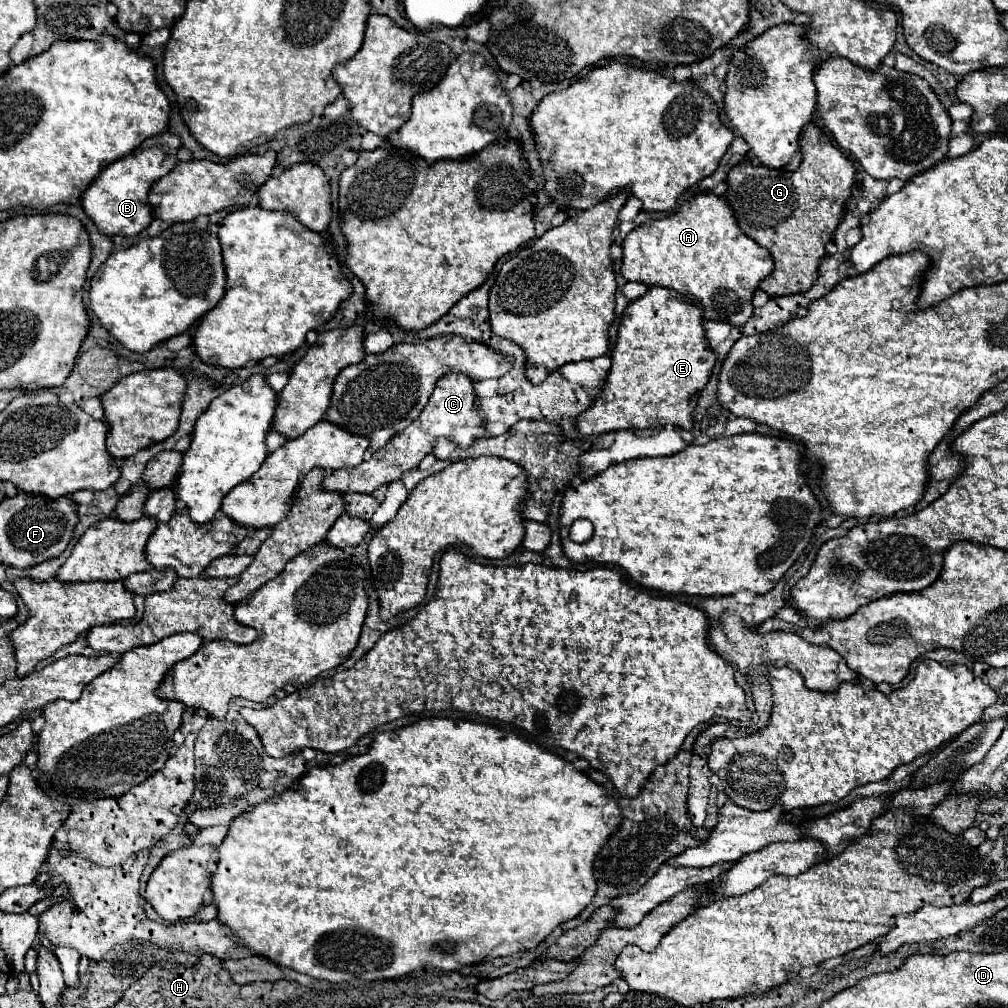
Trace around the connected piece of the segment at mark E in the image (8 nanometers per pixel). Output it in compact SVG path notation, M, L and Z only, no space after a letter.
M654 285L644 297L632 301L626 307L604 389L592 407L578 417L576 427L582 435L602 435L620 429L660 429L664 425L674 425L690 431L694 427L694 403L698 403L698 395L702 387L706 387L714 365L716 355L706 339L702 307L684 301L672 289Z

